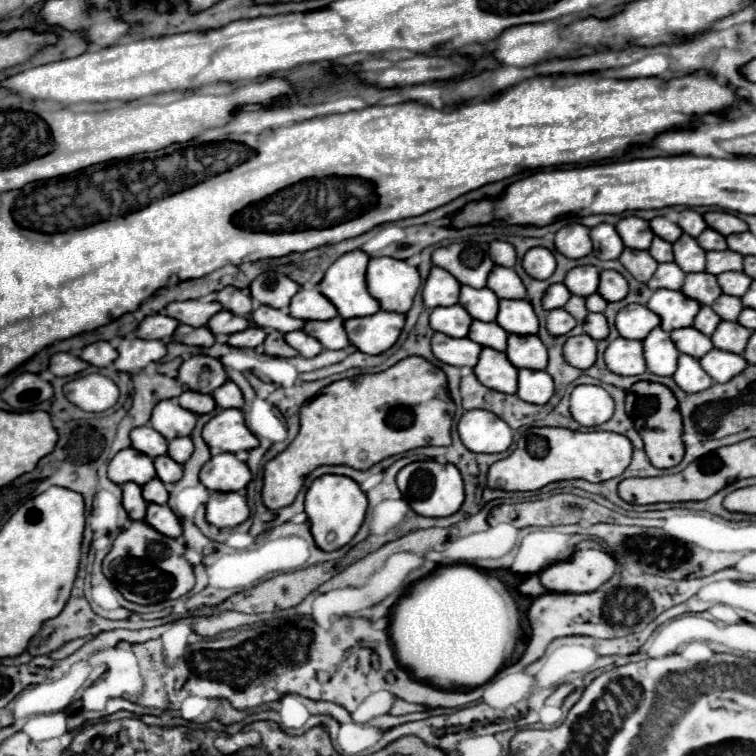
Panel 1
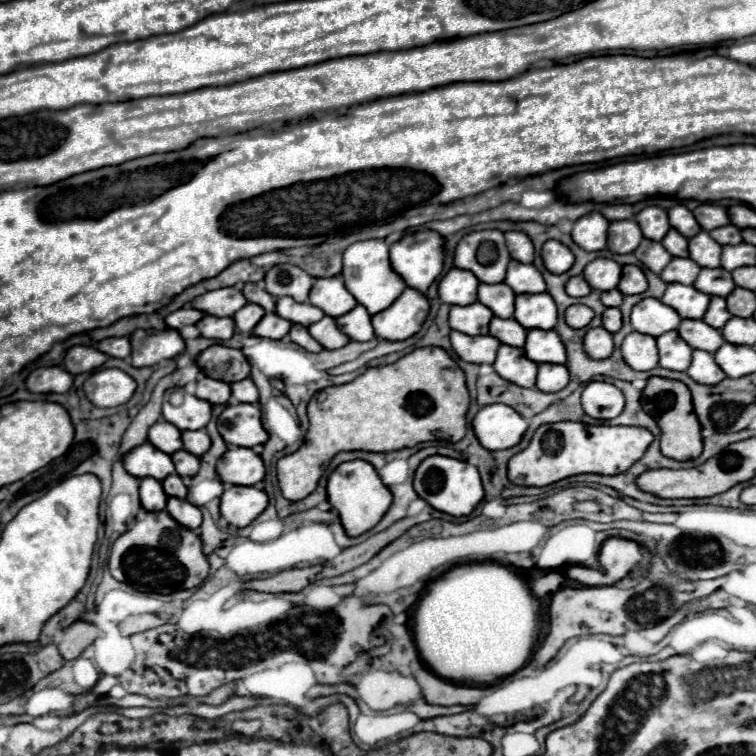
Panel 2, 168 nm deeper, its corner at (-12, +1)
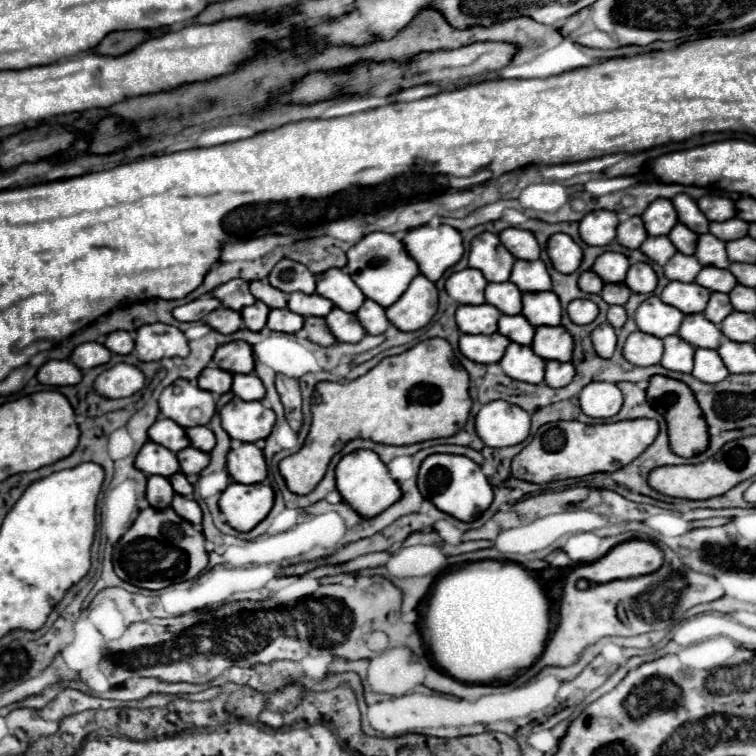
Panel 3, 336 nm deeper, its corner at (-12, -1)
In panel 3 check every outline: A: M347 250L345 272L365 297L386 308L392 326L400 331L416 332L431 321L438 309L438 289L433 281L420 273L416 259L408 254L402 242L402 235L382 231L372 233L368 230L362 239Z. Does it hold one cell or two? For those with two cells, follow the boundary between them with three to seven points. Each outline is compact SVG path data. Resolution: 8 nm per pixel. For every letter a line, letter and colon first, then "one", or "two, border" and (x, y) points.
A: two, border (420, 273), (409, 283), (399, 297), (386, 308)

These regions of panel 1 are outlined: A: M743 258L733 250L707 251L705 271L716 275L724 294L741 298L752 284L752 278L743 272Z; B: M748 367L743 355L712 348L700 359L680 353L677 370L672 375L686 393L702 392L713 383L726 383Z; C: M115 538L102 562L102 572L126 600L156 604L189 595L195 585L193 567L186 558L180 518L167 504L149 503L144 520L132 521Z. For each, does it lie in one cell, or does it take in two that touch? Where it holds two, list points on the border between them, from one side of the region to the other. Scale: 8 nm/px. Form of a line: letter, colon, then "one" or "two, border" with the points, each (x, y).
A: two, border (742, 271), (722, 271), (717, 277)
B: two, border (699, 359), (699, 365), (714, 381)
C: two, border (143, 520), (165, 535), (181, 538)

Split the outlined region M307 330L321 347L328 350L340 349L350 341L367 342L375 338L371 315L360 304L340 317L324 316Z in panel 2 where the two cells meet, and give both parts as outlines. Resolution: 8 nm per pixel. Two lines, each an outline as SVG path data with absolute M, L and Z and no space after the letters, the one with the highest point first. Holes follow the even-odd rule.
M356 305L352 311L340 317L335 317L336 326L350 341L367 342L375 338L375 331L371 325L371 315L367 308Z
M324 316L321 321L308 326L307 330L308 334L324 349L340 349L350 342L348 336L336 326L335 318L331 316Z

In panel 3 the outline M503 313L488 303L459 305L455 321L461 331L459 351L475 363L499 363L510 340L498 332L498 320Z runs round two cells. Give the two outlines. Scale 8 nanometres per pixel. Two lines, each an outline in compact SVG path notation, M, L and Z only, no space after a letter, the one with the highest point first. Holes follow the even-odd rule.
M488 303L483 305L459 305L455 321L461 334L492 335L498 332L498 320L503 313Z
M500 332L488 336L484 334L461 334L459 351L475 363L483 363L487 366L502 360L510 342L508 337L504 337Z

